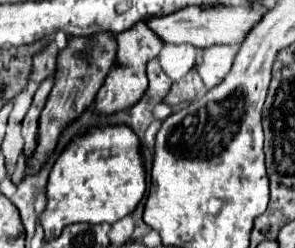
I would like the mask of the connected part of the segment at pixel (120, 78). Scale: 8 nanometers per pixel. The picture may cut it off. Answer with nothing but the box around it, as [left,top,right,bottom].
[96,21,164,115]

